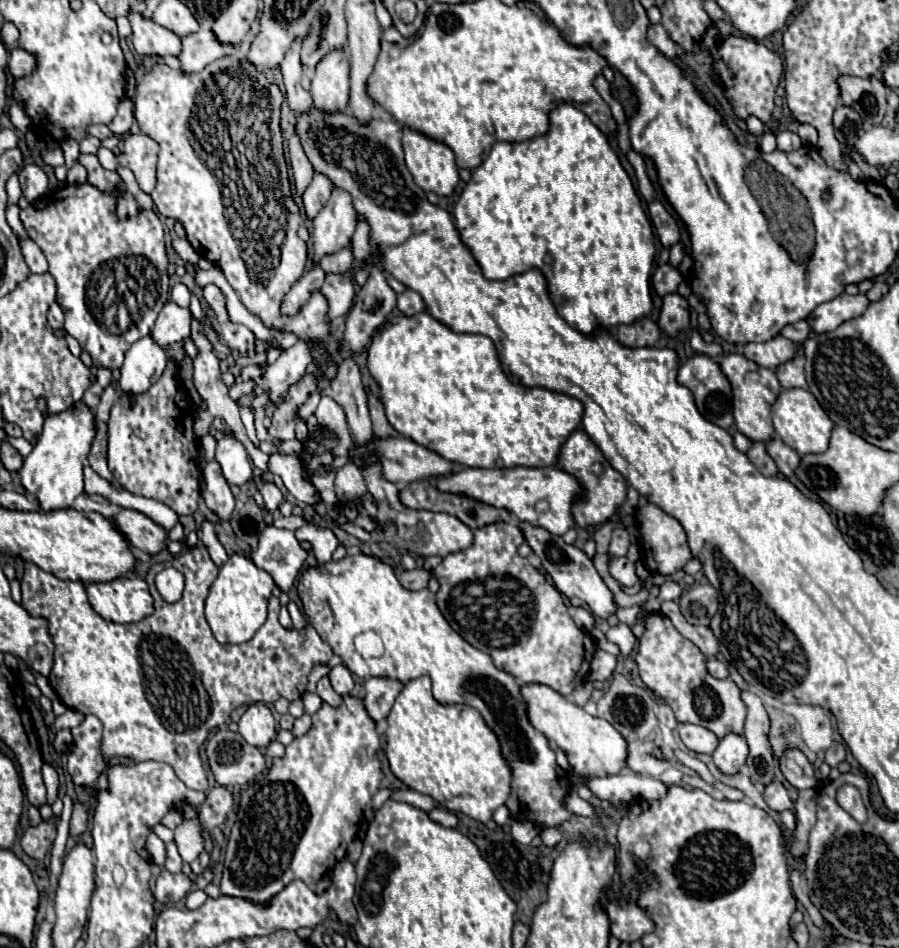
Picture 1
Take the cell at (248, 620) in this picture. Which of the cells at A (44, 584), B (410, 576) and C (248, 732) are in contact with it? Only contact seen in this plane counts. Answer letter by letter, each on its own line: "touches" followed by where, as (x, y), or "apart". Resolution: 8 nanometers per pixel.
A: touches (211, 628)
B: apart
C: apart

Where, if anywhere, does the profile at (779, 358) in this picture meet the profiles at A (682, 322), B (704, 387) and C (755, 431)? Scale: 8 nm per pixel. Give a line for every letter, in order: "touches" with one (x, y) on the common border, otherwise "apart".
A: apart
B: apart
C: touches (755, 362)

